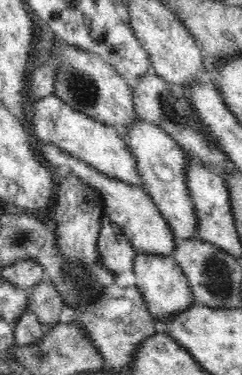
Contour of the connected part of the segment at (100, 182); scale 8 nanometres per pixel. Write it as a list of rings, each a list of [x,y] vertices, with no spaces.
[[[38,141],[38,147],[44,157],[44,161],[48,167],[53,169],[68,165],[70,171],[68,174],[74,174],[78,178],[82,178],[82,182],[91,189],[98,191],[103,200],[104,218],[112,221],[112,224],[118,225],[126,238],[130,240],[132,247],[137,253],[151,254],[154,256],[171,256],[174,252],[176,241],[169,227],[168,221],[159,213],[157,206],[151,200],[143,187],[130,185],[124,181],[108,177],[97,169],[90,167],[86,162],[76,159],[67,153],[64,153],[55,145],[48,145],[42,141]]]

